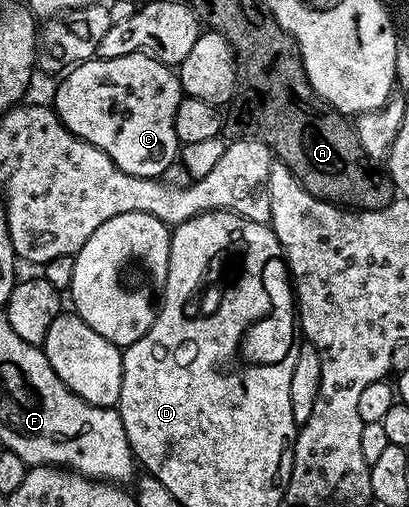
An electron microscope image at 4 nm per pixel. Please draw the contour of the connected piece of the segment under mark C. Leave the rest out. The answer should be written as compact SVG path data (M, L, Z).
M131 52L125 56L119 56L118 58L106 58L105 60L93 58L86 60L83 64L77 64L67 69L67 71L63 73L62 79L64 79L64 81L57 86L56 101L54 101L54 107L57 114L60 115L60 120L75 136L82 138L86 142L90 142L94 146L98 146L98 150L102 150L106 153L123 172L141 176L142 178L160 178L163 171L166 170L171 163L178 160L178 149L181 147L181 143L180 139L176 137L175 114L182 99L182 89L179 75L177 75L169 65L158 62L153 56L147 56L145 52Z

